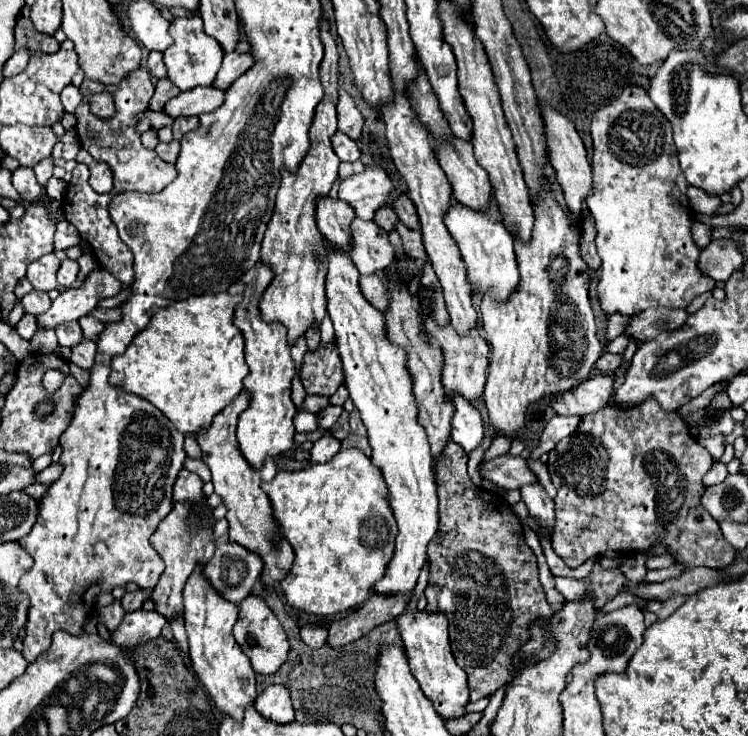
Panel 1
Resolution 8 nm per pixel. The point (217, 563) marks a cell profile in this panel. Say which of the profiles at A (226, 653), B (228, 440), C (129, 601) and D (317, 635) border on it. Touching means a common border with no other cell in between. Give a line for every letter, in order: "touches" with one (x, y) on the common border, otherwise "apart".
A: touches (215, 590)
B: touches (248, 550)
C: apart
D: apart

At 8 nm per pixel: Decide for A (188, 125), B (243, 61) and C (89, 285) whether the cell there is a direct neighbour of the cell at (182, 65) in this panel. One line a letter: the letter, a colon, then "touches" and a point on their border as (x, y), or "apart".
A: apart
B: touches (218, 69)
C: apart

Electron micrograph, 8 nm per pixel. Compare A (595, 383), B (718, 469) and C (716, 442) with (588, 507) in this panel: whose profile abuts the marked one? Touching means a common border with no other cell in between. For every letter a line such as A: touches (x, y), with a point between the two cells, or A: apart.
A: touches (597, 411)
B: touches (706, 475)
C: touches (704, 448)

